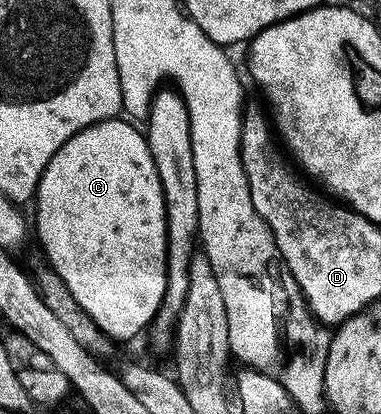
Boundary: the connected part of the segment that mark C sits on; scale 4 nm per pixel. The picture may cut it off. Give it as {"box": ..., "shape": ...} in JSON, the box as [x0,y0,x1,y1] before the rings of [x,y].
{"box":[33,119,167,343],"shape":[[[127,119],[98,121],[73,135],[49,159],[33,198],[33,229],[39,232],[42,252],[85,315],[119,343],[150,326],[167,286],[166,205],[161,179],[146,136],[130,124],[134,125]]]}

